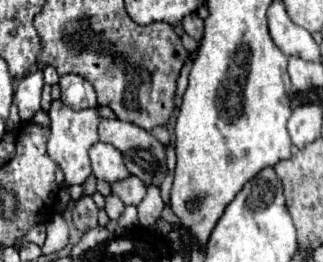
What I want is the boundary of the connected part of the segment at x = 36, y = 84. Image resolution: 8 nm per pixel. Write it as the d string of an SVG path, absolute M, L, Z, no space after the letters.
M42 70L30 72L26 74L16 88L16 104L18 104L18 112L22 122L28 122L38 110L40 110L40 96L42 96Z

